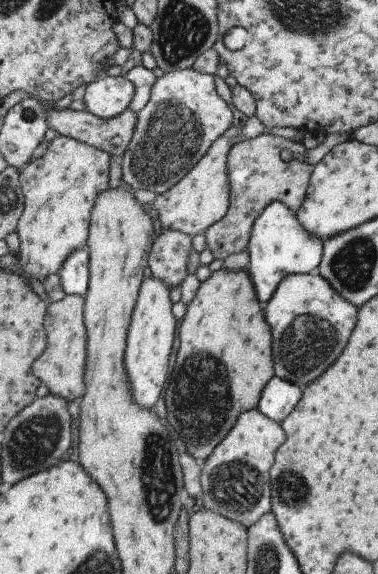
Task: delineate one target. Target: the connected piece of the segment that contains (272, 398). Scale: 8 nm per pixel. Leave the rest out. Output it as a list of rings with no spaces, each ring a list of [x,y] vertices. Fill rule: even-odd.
[[[273,375],[260,392],[257,410],[274,422],[282,422],[300,400],[301,387]]]

